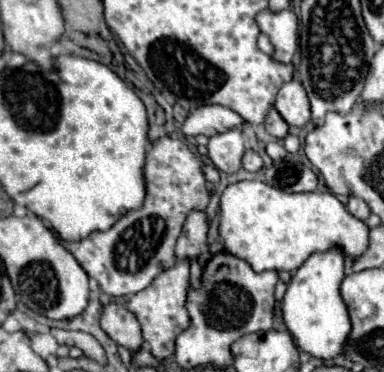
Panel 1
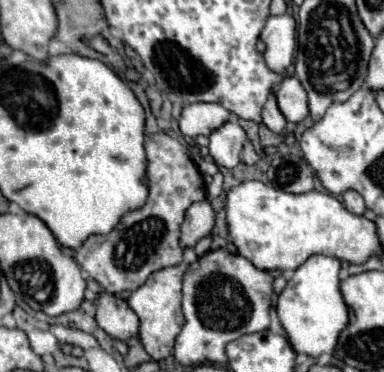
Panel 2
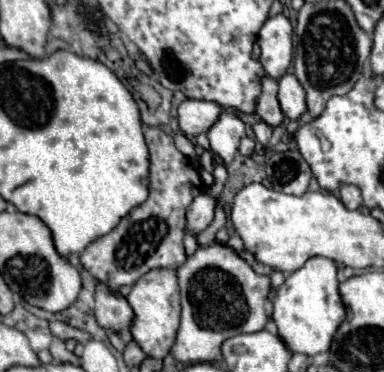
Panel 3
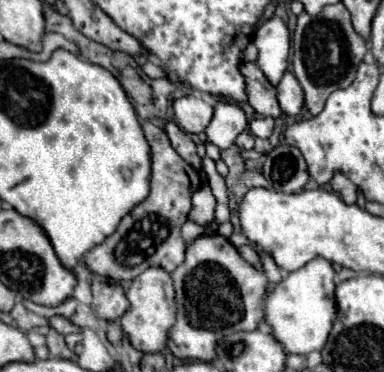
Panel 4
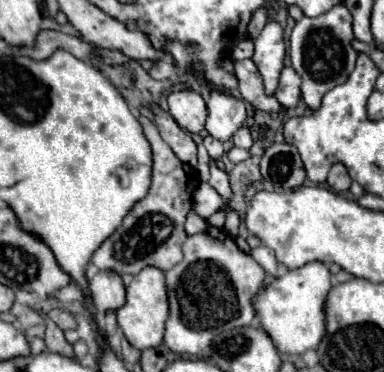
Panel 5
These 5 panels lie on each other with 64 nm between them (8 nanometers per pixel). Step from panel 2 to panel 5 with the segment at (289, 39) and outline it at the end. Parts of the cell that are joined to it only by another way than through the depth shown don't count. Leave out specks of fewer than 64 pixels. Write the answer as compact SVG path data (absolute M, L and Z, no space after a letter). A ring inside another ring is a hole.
M268 22L260 36L254 40L254 64L264 78L264 90L268 96L276 94L278 76L284 66L286 46L282 40L282 26L276 22Z

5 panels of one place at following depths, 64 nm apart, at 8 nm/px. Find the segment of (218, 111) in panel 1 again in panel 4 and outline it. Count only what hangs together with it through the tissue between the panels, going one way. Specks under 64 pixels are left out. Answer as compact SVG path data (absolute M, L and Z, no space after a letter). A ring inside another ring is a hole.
M194 94L176 98L172 102L172 108L174 108L176 124L188 134L200 134L212 118L212 104L204 102Z

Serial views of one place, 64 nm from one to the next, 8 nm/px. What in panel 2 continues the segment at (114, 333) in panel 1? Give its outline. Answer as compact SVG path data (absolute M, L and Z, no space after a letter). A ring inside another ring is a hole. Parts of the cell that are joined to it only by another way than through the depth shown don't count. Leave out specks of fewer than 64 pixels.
M102 292L96 302L96 322L98 326L108 332L112 338L128 340L138 336L138 316L134 310L118 296Z

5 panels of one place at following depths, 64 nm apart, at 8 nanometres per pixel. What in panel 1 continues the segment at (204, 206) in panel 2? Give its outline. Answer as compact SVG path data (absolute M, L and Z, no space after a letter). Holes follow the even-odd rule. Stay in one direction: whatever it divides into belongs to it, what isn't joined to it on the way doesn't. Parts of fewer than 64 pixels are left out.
M192 210L188 214L182 234L178 238L176 256L178 258L198 258L198 262L204 264L212 256L208 252L208 244L206 244L208 228L210 228L208 214L204 210Z

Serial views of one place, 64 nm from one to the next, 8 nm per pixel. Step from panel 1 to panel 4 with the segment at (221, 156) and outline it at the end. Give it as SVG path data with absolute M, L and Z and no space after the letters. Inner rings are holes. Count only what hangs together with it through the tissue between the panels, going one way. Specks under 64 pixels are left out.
M218 100L214 104L214 116L206 128L206 134L212 144L226 150L230 144L234 144L236 136L246 128L248 128L248 120L244 110L238 104Z

